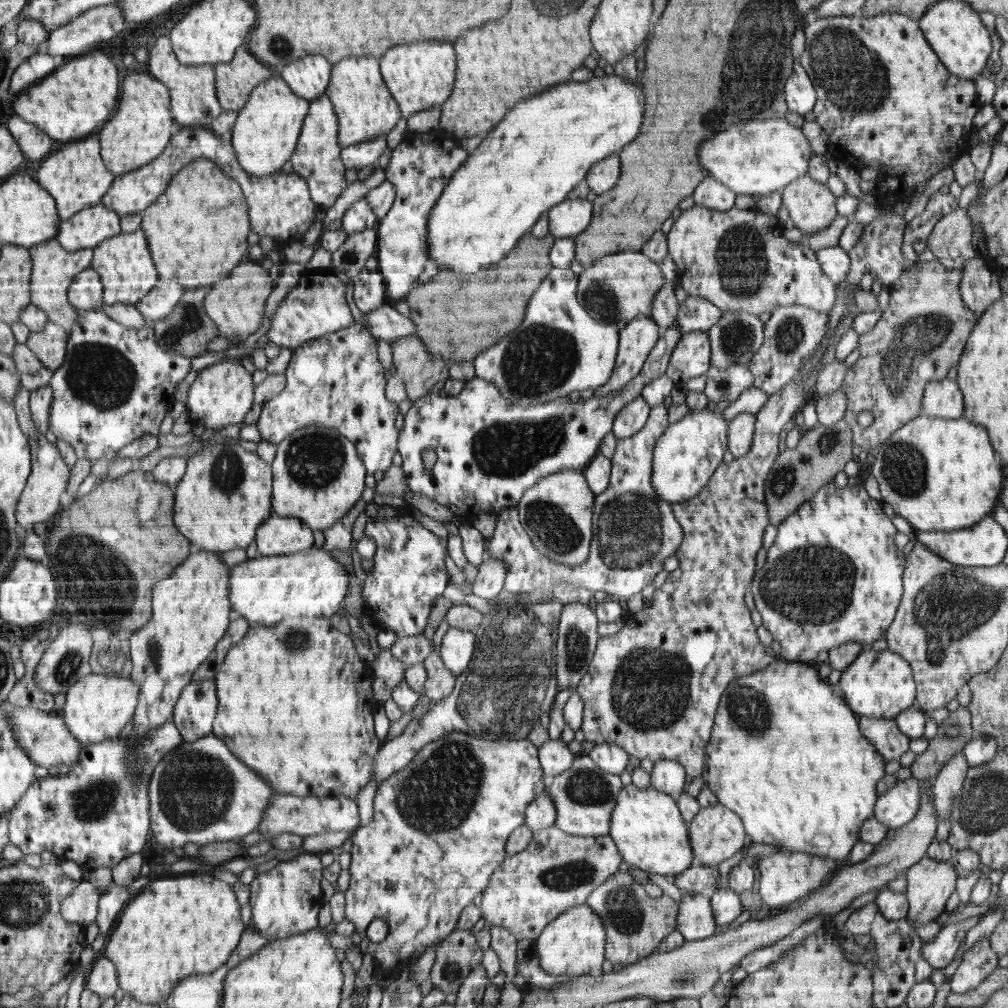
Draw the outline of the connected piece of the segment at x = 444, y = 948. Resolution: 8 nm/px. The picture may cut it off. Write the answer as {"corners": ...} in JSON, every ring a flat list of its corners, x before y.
{"corners":[[471,931,452,932,435,948,435,962,430,974,434,988,439,989,444,995,456,994,459,986,468,978,468,974,474,972,476,966,482,966,483,952]]}

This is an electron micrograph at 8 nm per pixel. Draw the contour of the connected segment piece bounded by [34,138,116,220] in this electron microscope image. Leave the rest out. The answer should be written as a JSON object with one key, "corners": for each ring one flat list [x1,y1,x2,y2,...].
{"corners":[[98,138,84,140,84,142,68,142,64,150,59,150,46,158,42,166,36,170,34,179,45,188,56,204,59,205,60,218,68,220,84,208,99,204,107,194,111,184,116,179,115,173,103,163]]}

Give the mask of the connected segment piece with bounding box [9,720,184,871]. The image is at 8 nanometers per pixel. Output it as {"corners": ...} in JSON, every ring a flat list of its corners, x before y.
{"corners":[[172,720,153,728,144,738,137,750,139,762,144,764,143,771,136,772,129,767,130,736,114,738,103,743,86,743,80,751,78,762,71,766,70,772,64,775,49,776,45,780,36,779,18,804,9,812,10,842,26,854,40,854,44,850,54,852,61,859,74,860,83,870,96,868,114,868,123,859,140,853,151,829,151,811,149,784,155,766,173,748,184,742]]}

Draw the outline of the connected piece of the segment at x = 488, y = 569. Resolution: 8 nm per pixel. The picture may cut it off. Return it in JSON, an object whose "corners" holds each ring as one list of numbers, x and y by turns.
{"corners":[[487,556,479,566,471,594,482,599,499,598,502,596,505,580,505,562,499,558]]}

